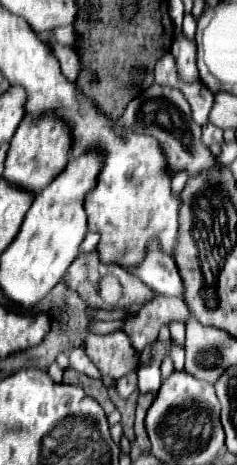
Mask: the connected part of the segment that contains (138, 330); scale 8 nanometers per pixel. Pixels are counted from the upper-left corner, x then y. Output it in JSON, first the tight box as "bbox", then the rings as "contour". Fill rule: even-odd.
{"bbox":[124,295,190,351],"contour":[[[160,295],[152,303],[146,303],[146,307],[136,317],[128,317],[124,321],[124,333],[140,351],[158,339],[160,327],[170,325],[172,321],[186,323],[188,319],[190,313],[182,299]]]}

